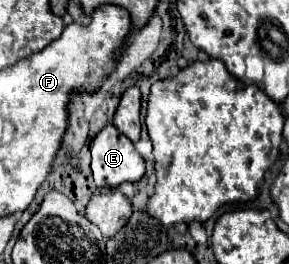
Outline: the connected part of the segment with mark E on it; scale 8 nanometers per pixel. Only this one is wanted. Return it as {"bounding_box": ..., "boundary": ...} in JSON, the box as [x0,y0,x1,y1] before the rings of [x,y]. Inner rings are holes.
{"bounding_box":[91,126,145,186],"boundary":[[[105,126],[91,144],[91,170],[95,184],[103,186],[119,186],[121,182],[137,182],[145,174],[145,160],[135,150],[133,142],[127,136],[121,136],[115,126]]]}

